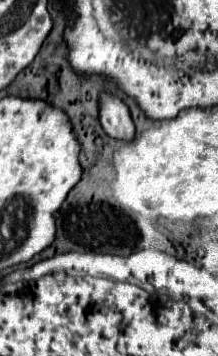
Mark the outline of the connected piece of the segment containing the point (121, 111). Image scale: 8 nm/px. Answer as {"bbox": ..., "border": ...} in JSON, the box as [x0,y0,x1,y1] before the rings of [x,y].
{"bbox":[99,93,135,139],"border":[[[101,93],[99,97],[99,121],[109,137],[133,139],[135,125],[129,115],[129,107],[113,93]]]}

